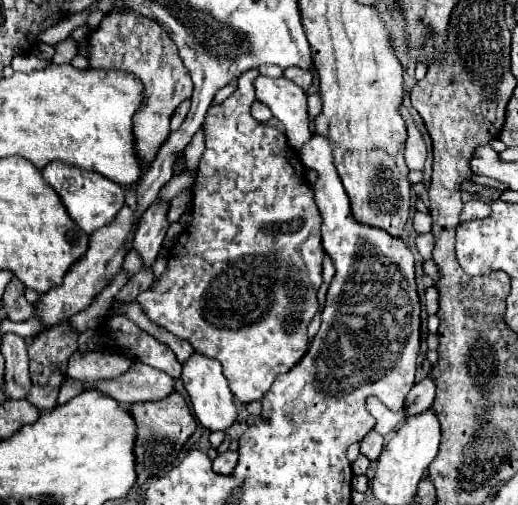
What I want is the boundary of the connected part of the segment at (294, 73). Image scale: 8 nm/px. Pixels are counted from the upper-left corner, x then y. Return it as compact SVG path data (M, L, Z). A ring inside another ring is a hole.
M290 67L284 70L284 77L291 80L291 82L295 82L297 86L301 86L303 90L307 90L309 86L311 86L311 72L307 72L307 70L303 70L297 67Z

